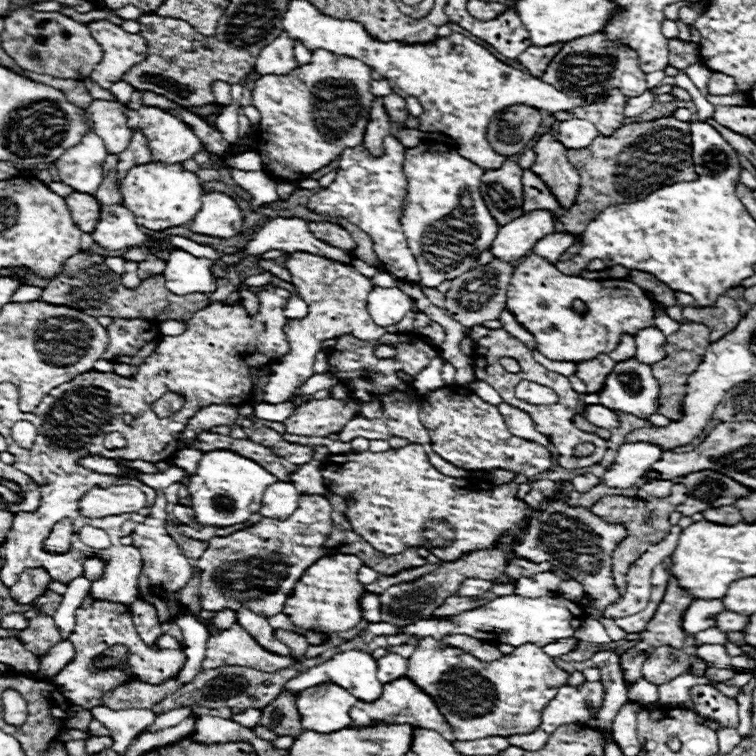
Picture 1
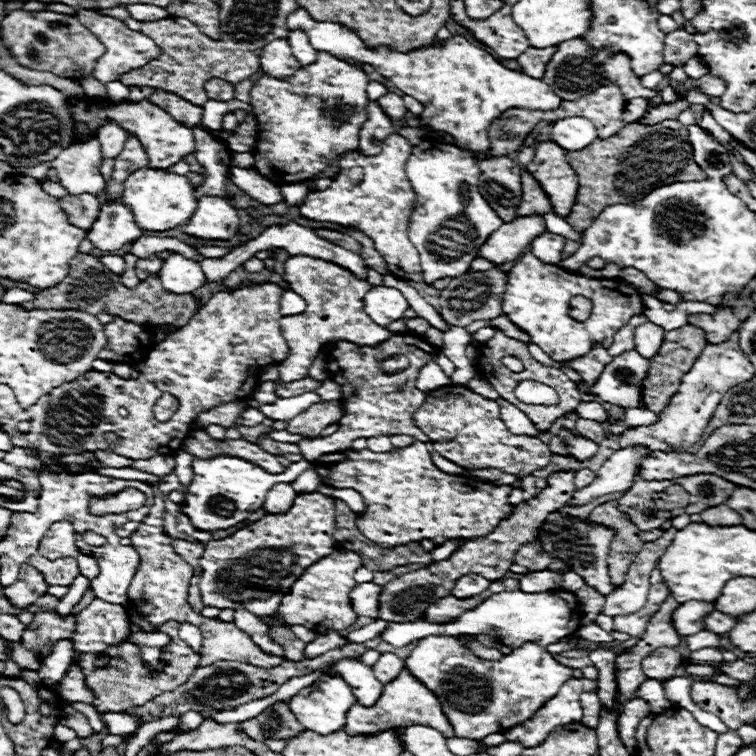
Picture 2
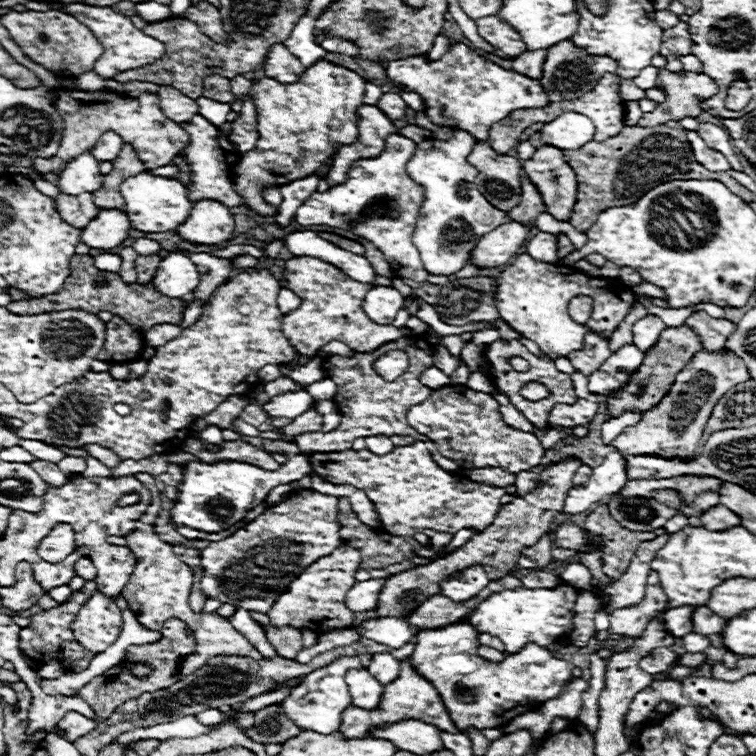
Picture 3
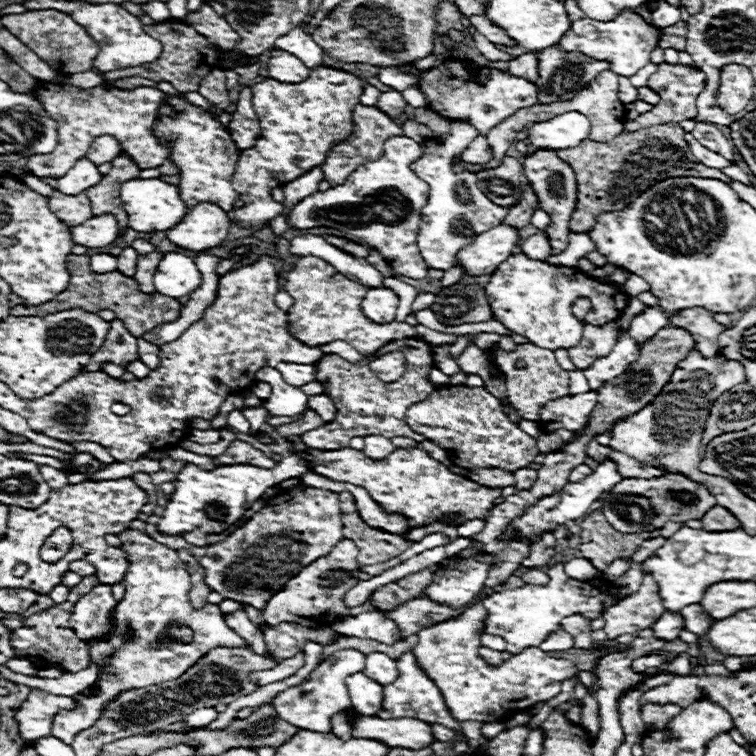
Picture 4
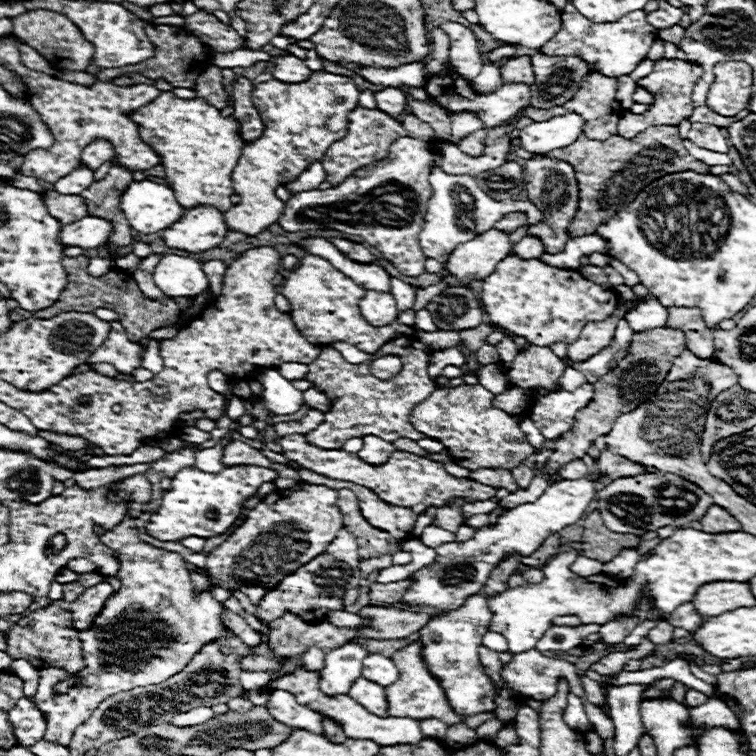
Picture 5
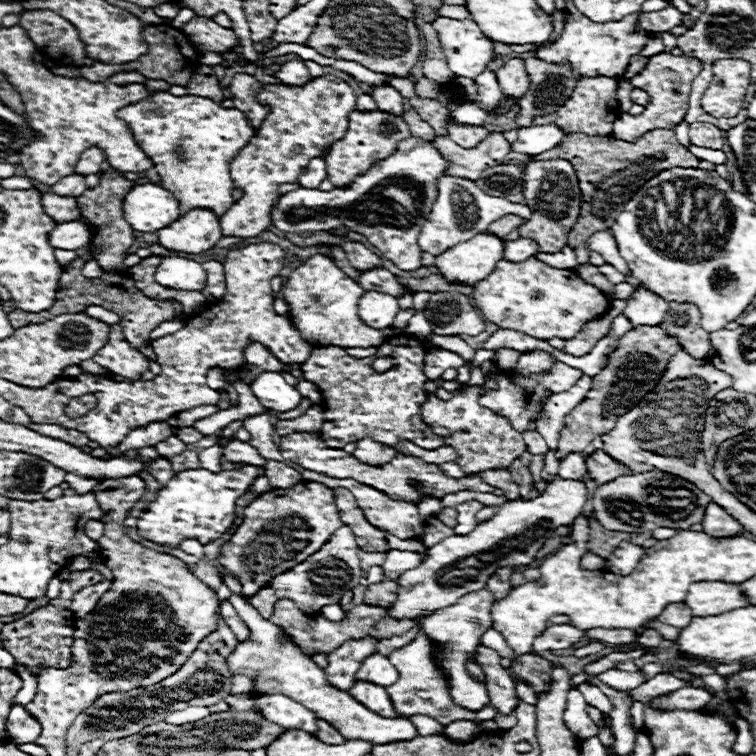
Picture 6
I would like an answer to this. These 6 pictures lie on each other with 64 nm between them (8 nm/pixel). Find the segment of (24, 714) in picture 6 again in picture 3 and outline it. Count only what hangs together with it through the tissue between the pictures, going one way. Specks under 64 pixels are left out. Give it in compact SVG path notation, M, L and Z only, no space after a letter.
M28 666L25 673L18 673L32 692L32 706L30 706L30 722L26 734L32 735L38 728L46 728L48 732L62 720L64 712L80 712L85 716L98 721L94 710L82 698L72 696L46 696L40 688L40 680L37 671Z

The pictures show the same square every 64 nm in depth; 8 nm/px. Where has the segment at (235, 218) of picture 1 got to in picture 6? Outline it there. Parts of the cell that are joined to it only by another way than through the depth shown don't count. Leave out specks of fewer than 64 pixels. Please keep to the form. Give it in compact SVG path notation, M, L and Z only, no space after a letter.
M204 208L190 210L172 222L172 226L158 230L158 242L164 248L188 254L200 254L214 248L222 236L220 218Z

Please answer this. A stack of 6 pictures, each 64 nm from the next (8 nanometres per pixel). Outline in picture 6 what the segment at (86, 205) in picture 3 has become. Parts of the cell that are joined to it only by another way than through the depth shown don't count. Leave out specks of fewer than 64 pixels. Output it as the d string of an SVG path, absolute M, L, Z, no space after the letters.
M48 192L48 194L42 194L42 206L48 214L52 214L52 220L58 224L80 218L80 208L76 204L76 198L72 196L58 196Z

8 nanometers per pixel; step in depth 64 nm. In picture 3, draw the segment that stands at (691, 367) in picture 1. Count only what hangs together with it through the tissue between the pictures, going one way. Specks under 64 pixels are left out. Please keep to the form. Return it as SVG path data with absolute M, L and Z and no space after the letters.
M688 326L666 328L660 334L658 344L644 356L642 368L636 374L632 374L626 388L620 394L608 396L608 412L612 416L618 416L624 410L652 410L668 394L670 386L676 380L676 374L680 370L684 370L684 366L690 362L690 358L700 350L702 350L702 342L692 328L688 328Z

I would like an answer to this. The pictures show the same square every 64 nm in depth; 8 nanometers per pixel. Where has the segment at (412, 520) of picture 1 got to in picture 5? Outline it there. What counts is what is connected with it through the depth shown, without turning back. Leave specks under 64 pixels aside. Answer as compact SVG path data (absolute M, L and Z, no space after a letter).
M292 434L292 436L284 436L280 438L280 444L284 448L284 456L288 460L300 462L302 468L308 468L316 474L322 474L326 478L332 480L348 480L360 486L370 488L380 500L384 500L386 504L392 506L402 506L402 508L410 508L416 516L424 514L430 506L434 508L442 508L448 506L448 502L452 498L464 498L466 502L484 502L496 496L496 488L492 486L484 486L476 480L470 478L454 478L444 470L442 462L434 462L426 456L416 456L410 452L400 452L396 450L388 462L384 464L368 464L364 462L358 454L346 452L346 450L324 450L324 448L316 448L312 444L306 442L304 436L300 434Z

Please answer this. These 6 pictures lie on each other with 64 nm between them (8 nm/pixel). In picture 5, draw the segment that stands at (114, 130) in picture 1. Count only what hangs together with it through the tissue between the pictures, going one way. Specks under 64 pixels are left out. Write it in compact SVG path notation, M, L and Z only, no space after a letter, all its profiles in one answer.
M96 140L84 148L84 154L80 158L82 164L92 166L92 170L98 170L100 164L114 158L114 146L108 140Z

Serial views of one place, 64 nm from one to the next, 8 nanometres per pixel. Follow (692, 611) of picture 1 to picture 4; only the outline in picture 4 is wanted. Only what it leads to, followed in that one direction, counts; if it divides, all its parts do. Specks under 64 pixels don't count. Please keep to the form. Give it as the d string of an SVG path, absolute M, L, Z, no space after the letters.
M664 612L660 620L652 626L658 638L664 640L676 640L678 634L684 630L684 618L680 612Z

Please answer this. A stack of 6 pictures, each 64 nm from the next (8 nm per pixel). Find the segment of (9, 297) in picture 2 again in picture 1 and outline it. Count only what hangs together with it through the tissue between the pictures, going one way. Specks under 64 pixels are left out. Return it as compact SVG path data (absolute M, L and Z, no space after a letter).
M22 286L14 296L12 296L12 302L30 302L30 300L38 300L42 296L44 288L38 288L38 286Z

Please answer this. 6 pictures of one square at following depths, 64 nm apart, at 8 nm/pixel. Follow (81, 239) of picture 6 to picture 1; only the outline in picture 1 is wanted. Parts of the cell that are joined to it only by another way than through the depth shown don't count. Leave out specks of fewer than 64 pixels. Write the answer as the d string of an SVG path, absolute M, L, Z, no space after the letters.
M114 204L100 208L100 220L92 232L92 238L106 250L120 250L144 246L150 236L140 230L140 226L134 222L134 214L128 208Z

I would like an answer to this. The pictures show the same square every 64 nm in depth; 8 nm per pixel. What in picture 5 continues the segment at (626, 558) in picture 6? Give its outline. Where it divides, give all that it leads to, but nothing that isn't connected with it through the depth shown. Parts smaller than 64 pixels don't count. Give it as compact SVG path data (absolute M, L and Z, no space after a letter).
M622 550L616 558L612 558L610 562L606 562L602 566L602 572L612 576L612 578L618 578L618 580L624 580L628 576L632 576L634 572L634 566L640 562L640 554L638 550Z

